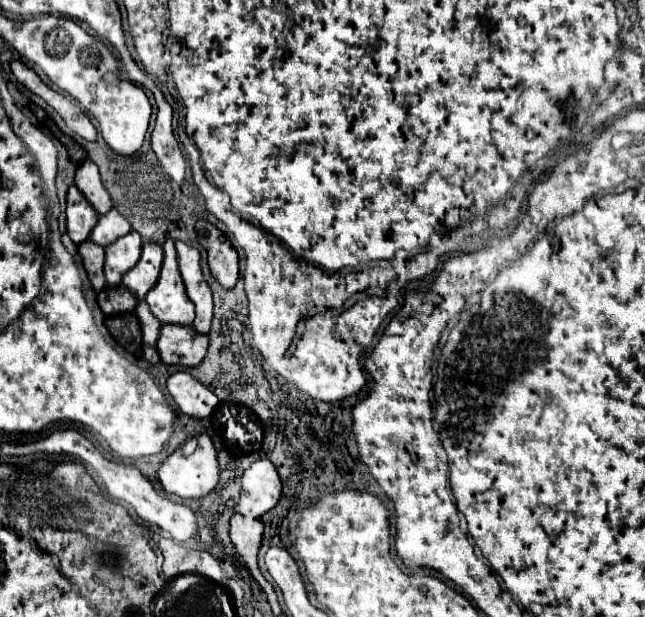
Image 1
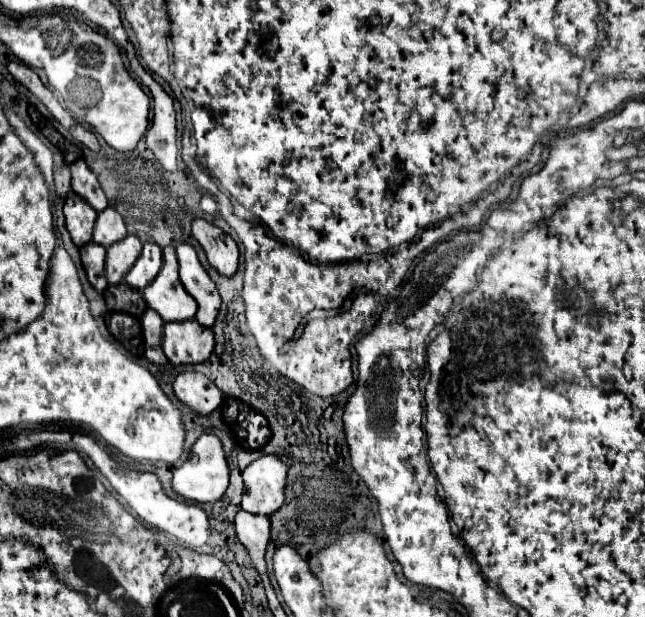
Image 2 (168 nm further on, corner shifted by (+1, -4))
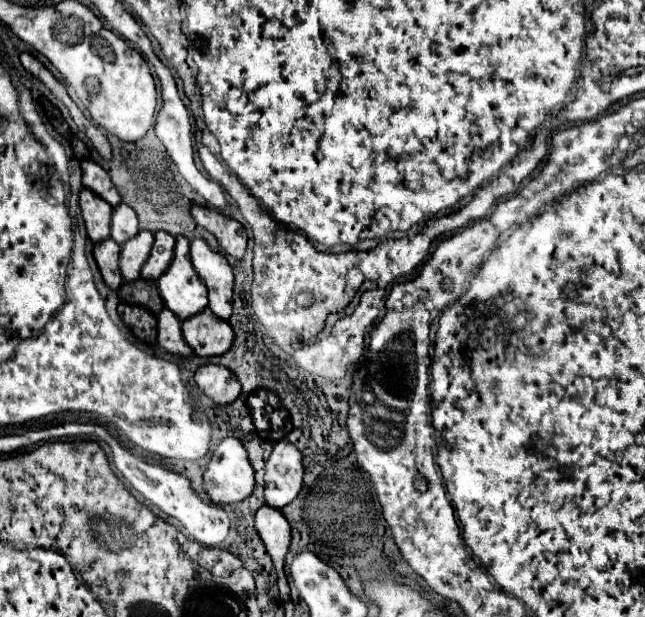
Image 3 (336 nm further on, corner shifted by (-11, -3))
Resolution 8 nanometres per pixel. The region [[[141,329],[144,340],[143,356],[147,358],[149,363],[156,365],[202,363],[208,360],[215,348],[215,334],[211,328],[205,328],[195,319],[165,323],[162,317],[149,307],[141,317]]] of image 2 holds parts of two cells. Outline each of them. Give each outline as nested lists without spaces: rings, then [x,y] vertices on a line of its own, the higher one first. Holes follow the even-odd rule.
[[[147,307],[141,317],[141,329],[143,332],[144,352],[143,356],[149,363],[165,366],[169,364],[164,355],[162,343],[165,322],[155,310]]]
[[[195,319],[168,322],[164,326],[162,348],[171,365],[202,363],[215,348],[215,334]]]

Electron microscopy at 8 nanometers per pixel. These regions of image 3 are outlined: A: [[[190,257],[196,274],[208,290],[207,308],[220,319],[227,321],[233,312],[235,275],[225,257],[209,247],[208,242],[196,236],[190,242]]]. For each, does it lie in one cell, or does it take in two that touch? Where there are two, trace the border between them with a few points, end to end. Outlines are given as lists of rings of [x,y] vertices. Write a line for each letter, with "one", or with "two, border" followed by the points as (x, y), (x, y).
A: one

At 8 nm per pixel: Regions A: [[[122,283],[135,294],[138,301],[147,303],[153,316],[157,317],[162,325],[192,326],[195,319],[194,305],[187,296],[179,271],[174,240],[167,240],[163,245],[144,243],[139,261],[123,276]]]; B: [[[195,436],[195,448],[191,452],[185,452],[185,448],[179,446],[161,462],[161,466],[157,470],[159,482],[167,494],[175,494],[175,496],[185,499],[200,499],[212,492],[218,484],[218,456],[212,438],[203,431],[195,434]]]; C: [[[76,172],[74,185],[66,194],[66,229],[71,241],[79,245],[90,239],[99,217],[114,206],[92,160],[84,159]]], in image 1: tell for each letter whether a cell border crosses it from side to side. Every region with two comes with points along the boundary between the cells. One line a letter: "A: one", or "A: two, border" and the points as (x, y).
A: two, border (162, 245), (163, 259), (158, 278), (146, 293), (143, 298), (144, 300)
B: one
C: two, border (74, 184), (87, 200), (99, 216)

